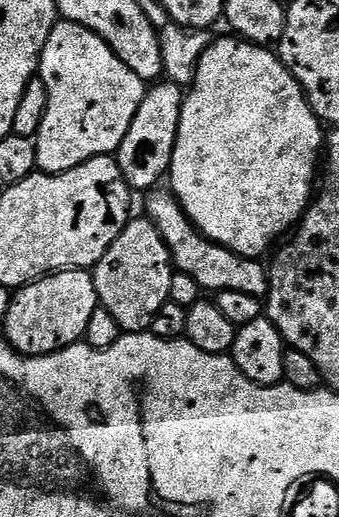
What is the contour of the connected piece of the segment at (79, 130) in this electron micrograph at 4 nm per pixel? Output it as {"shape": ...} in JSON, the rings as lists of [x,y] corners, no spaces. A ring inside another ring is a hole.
{"shape":[[[66,21],[56,22],[53,33],[49,33],[37,75],[45,81],[45,89],[49,93],[49,105],[45,105],[41,129],[34,137],[35,165],[44,175],[77,169],[77,165],[93,157],[114,156],[121,141],[125,141],[125,133],[129,133],[129,125],[133,125],[133,117],[137,117],[137,109],[141,109],[141,101],[147,96],[148,84],[137,77],[137,73],[133,73],[121,57],[117,57],[103,38],[81,25]]]}

